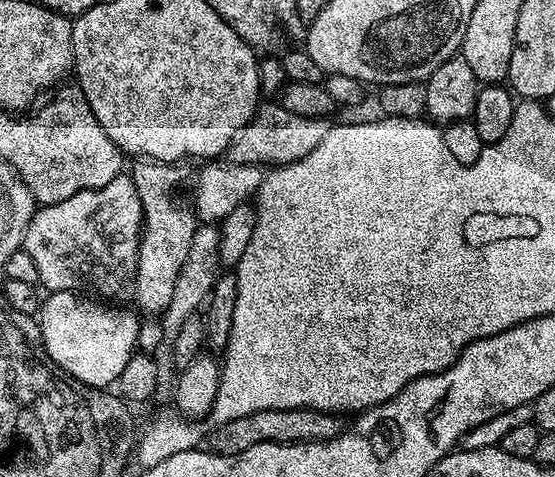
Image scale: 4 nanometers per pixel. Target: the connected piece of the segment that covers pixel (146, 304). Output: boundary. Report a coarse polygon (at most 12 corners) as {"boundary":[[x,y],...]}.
{"boundary":[[142,160],[133,301],[168,308],[200,225],[174,197],[182,166]]}

